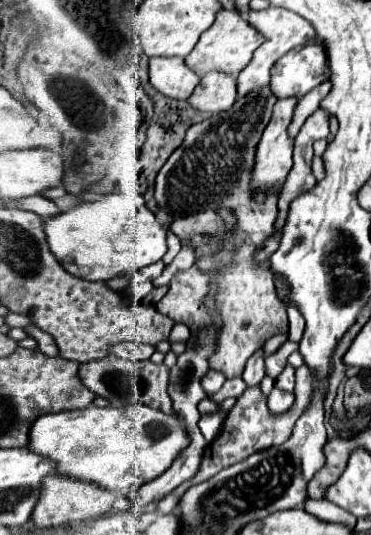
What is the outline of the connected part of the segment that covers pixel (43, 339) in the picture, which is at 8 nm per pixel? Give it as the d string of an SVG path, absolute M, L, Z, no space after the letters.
M23 327L23 331L37 341L37 347L39 347L41 353L45 353L47 357L57 355L57 345L55 345L53 337L49 337L47 333L41 333L41 329L37 329L37 327Z

